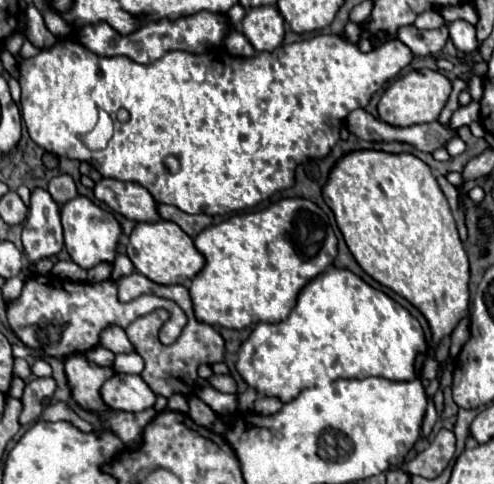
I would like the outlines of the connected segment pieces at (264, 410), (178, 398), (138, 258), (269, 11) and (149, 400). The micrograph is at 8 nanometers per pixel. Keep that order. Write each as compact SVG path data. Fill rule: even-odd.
M259 396L254 402L254 411L257 414L268 416L277 413L283 406L283 403L277 398Z
M171 394L171 396L167 398L165 410L171 410L171 412L183 412L183 414L185 414L185 412L189 410L187 396L183 396L183 394Z
M161 220L155 224L147 224L147 222L137 224L129 236L127 256L131 258L137 272L141 272L143 276L147 276L149 280L153 280L157 284L189 286L193 276L205 264L203 254L195 248L193 240L177 224L171 224L167 220Z
M275 6L251 8L241 24L243 34L257 52L271 52L283 42L285 22Z
M113 374L99 390L101 400L111 410L121 412L143 412L155 406L155 394L137 374Z

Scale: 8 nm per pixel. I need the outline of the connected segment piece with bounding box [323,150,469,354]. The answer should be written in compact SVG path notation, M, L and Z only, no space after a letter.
M363 150L363 152L351 152L347 154L343 160L337 162L337 166L331 170L331 176L327 180L327 186L323 188L323 198L327 202L327 206L333 210L335 218L337 218L337 226L339 230L343 232L343 238L353 254L353 258L357 260L357 264L373 278L377 280L381 286L385 288L391 288L395 294L403 296L405 300L409 300L429 322L429 328L431 328L431 348L429 348L429 354L433 354L433 346L437 346L445 336L449 336L455 326L459 324L459 320L467 318L469 316L469 260L465 258L465 250L463 250L463 244L459 240L459 234L457 234L457 226L455 226L455 218L451 214L451 208L435 180L435 176L431 174L429 166L425 162L421 162L419 158L411 156L411 154L387 154L387 152L377 152L377 150Z

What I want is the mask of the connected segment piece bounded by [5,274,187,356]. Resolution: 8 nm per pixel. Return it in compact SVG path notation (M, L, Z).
M35 274L31 276L19 298L11 300L7 306L7 318L13 332L27 348L43 348L51 356L67 356L67 354L83 354L99 344L99 334L105 330L107 324L115 324L119 328L127 328L133 320L143 316L145 312L152 312L163 308L169 310L171 318L161 328L159 340L163 344L173 344L187 324L185 312L171 300L146 294L139 296L132 302L119 302L117 300L117 282L113 278L101 282L71 282L59 280L51 274Z

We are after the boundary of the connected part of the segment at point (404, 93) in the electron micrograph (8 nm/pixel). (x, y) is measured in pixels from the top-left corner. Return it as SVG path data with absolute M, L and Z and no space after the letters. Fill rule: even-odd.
M413 70L401 78L397 78L381 96L377 112L379 118L391 126L415 126L433 122L439 118L439 112L443 110L447 98L451 94L451 82L437 70Z

